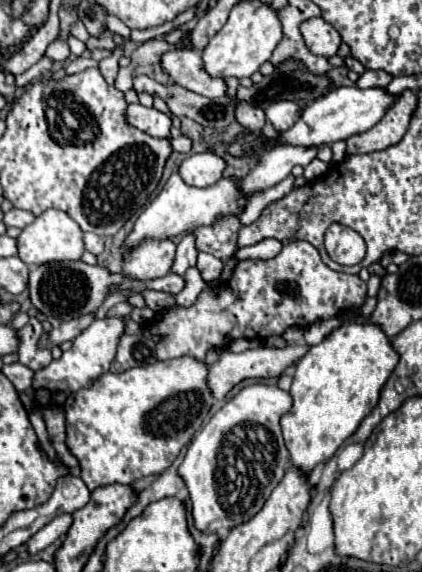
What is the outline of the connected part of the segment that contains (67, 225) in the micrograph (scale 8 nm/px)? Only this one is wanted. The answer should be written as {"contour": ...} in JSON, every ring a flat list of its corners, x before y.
{"contour":[[50,208,40,216,36,216,36,220,26,228,22,228,22,232,18,234,16,238,18,258,28,266,40,266,46,262,62,262,62,260,80,260,84,252,82,234,84,232,80,230,80,226,66,212]]}

